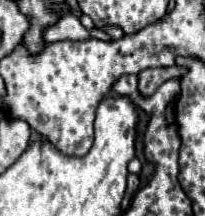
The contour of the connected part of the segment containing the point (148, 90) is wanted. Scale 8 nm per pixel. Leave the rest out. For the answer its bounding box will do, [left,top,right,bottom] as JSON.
[139,67,189,97]

